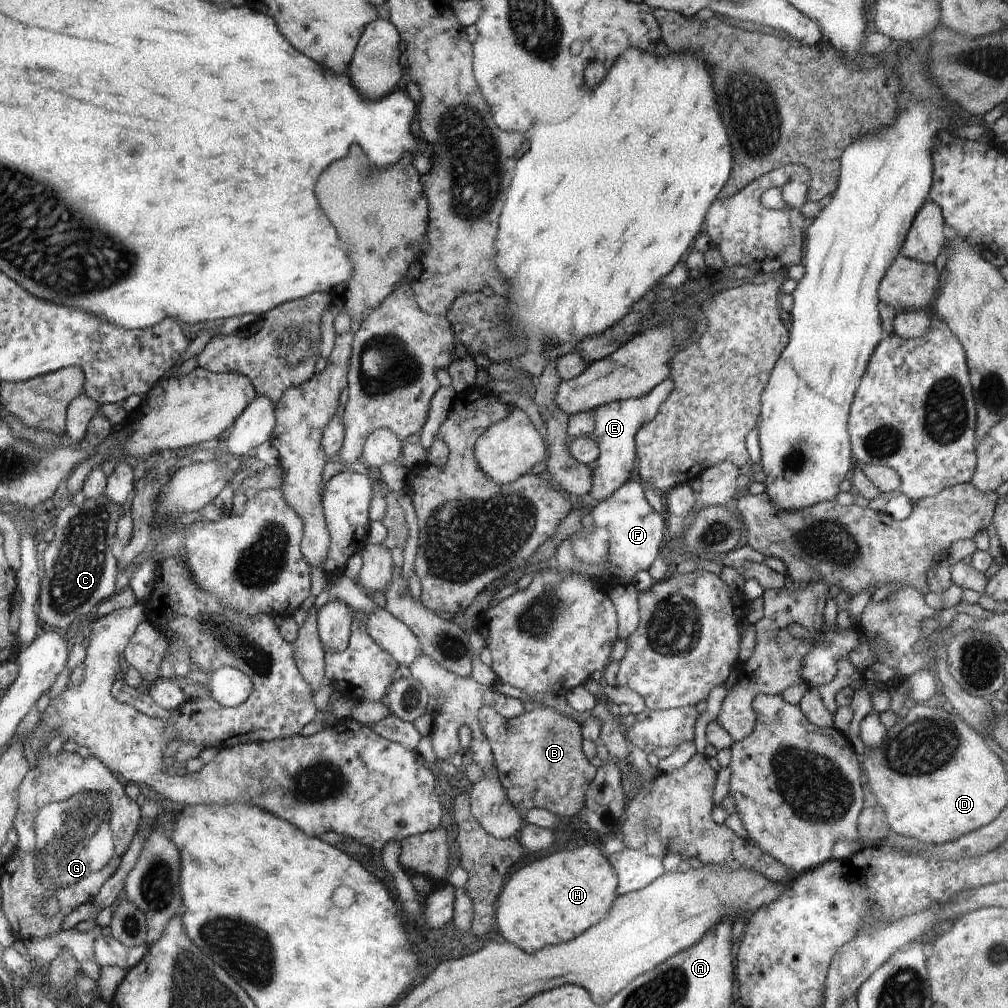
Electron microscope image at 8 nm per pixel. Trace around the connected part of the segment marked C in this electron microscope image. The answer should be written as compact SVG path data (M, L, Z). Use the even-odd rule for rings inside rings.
M102 495L96 500L85 500L82 506L71 505L60 511L54 526L54 539L44 552L44 576L41 577L38 592L37 612L42 628L61 630L68 628L74 620L87 622L88 614L96 604L111 597L116 591L116 524L118 520L130 514L124 512L121 506L112 504L106 496Z

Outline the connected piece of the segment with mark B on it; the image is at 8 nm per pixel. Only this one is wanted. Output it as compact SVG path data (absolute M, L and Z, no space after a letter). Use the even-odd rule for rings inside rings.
M482 706L478 720L486 735L494 755L494 764L502 788L506 790L509 801L525 813L532 808L546 808L556 816L576 816L586 804L586 790L596 776L596 767L590 764L582 748L581 724L566 714L556 712L554 707L536 708L522 713L516 718L508 718L492 706Z

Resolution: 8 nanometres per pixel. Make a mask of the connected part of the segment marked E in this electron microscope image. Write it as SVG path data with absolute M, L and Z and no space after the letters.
M668 378L657 384L648 394L638 398L631 398L622 401L614 401L594 408L594 430L591 436L598 443L599 457L592 466L592 486L590 496L595 503L610 498L618 487L622 486L631 478L636 460L635 434L642 425L654 420L662 402L668 400L670 392L674 390L674 382Z

